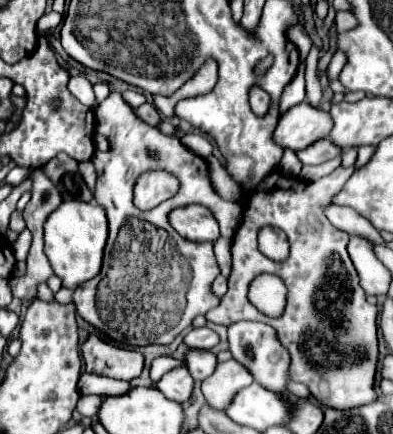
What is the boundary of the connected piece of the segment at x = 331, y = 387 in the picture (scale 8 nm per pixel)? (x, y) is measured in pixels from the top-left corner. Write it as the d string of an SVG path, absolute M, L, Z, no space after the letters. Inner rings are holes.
M337 167L331 175L319 179L319 183L305 183L298 177L285 177L279 171L267 175L261 187L249 195L243 223L233 239L229 291L221 297L221 303L205 315L207 321L221 325L247 319L275 327L281 343L291 353L291 379L305 383L319 403L335 409L357 407L377 397L377 307L367 303L357 271L347 255L349 235L333 227L323 215L323 207L331 203L331 197L345 185L353 169L355 167ZM265 225L279 227L287 235L291 251L285 261L271 261L257 249L257 231ZM261 273L281 277L289 289L287 307L277 319L261 315L247 299L249 281ZM337 277L347 277L347 295L337 285ZM337 293L343 297L341 305Z

